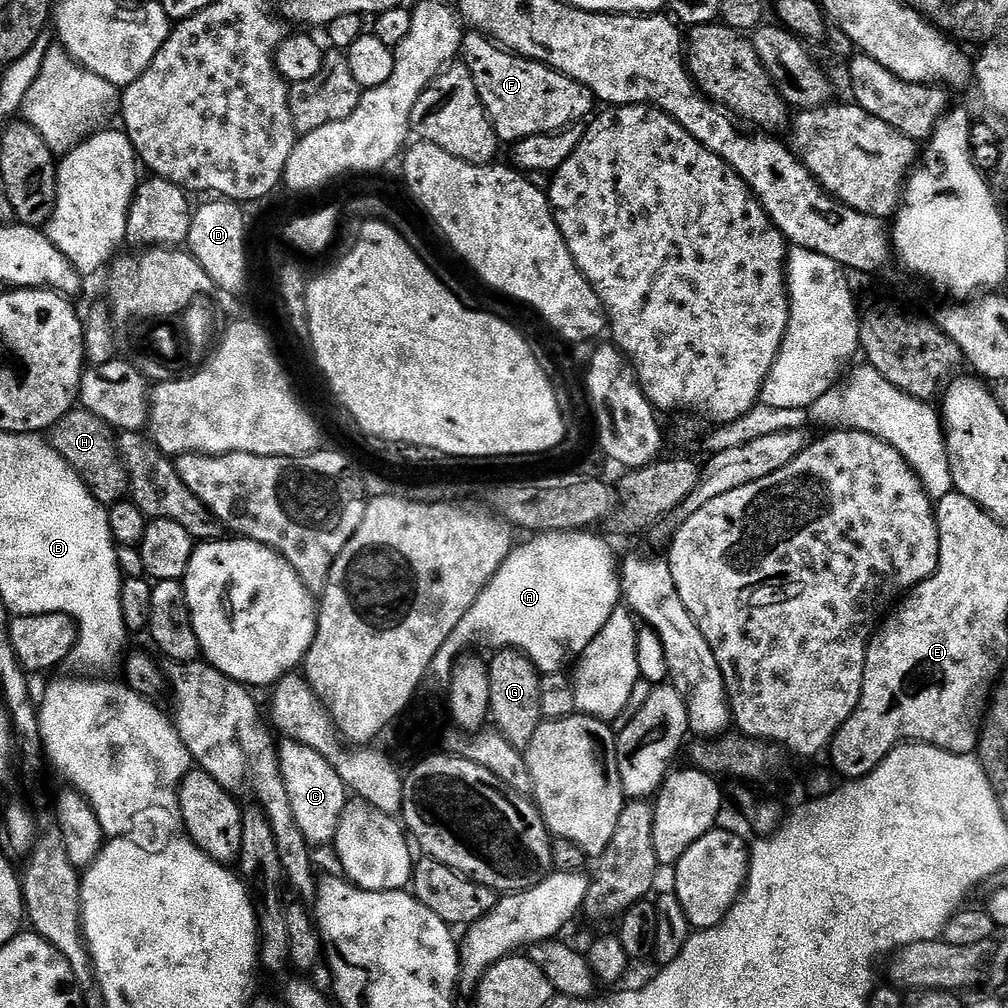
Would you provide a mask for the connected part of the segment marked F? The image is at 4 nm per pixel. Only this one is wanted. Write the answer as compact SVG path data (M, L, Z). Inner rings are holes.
M475 30L464 37L462 63L474 74L474 86L478 86L478 94L492 119L497 141L504 143L505 140L505 145L511 146L531 136L563 132L579 125L579 120L587 121L597 111L595 94L582 82L542 62L509 52Z

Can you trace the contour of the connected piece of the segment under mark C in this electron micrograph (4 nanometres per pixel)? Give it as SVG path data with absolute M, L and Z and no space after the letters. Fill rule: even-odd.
M281 739L278 744L278 757L282 782L294 814L294 822L308 839L309 845L331 845L336 837L336 826L346 803L346 785L340 776L337 765L297 740Z

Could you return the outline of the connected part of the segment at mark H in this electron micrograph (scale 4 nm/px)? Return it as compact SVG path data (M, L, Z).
M85 410L67 412L52 425L50 443L54 450L58 450L58 454L62 454L62 458L66 458L68 465L78 474L78 478L82 478L99 504L111 506L129 495L128 475L120 460L118 440L108 422Z

